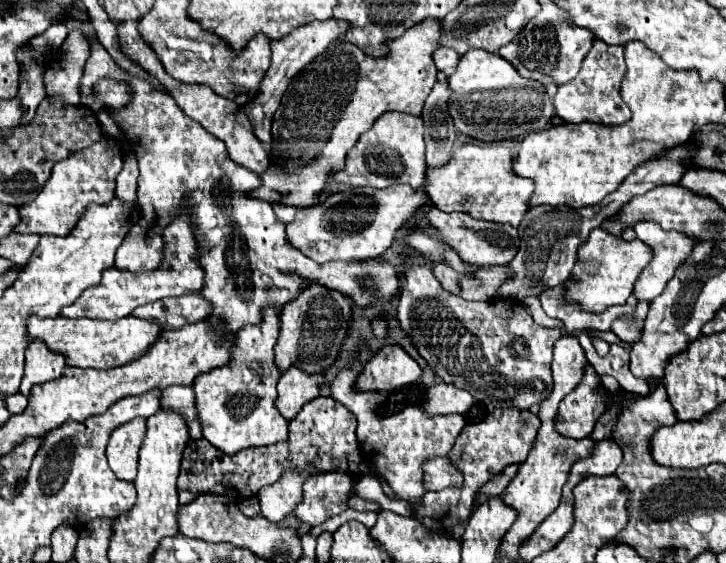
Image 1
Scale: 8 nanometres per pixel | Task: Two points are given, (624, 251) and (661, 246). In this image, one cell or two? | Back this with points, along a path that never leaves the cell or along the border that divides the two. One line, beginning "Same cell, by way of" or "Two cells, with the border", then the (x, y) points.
Two cells, with the border (632, 295), (640, 272), (652, 259), (652, 249), (638, 239)

